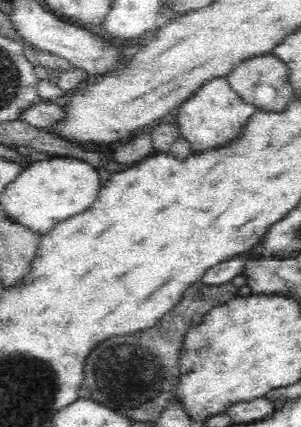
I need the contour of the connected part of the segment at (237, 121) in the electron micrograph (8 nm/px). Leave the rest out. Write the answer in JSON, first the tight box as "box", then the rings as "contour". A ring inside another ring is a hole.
{"box":[177,76,256,152],"contour":[[[225,76],[211,78],[180,105],[177,125],[181,135],[191,144],[192,151],[198,152],[232,142],[256,110],[253,104],[244,102],[241,96],[233,91]]]}

